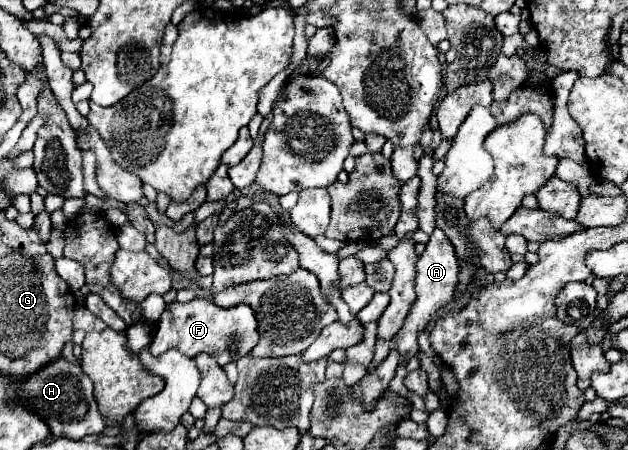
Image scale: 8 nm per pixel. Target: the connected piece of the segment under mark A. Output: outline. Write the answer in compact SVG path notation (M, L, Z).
M434 229L434 233L430 235L430 241L426 243L424 253L416 261L416 279L414 279L416 301L414 301L414 305L412 305L412 309L404 321L404 327L398 333L398 341L390 343L390 345L398 345L400 355L414 357L414 353L418 351L418 341L416 341L418 331L424 329L428 325L428 321L432 319L432 315L452 299L452 293L456 289L456 283L458 283L458 273L460 273L460 265L456 261L454 247L450 245L448 237L442 233L442 229Z

